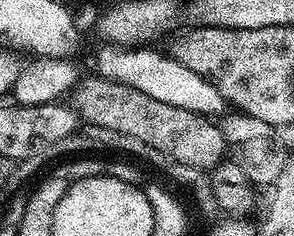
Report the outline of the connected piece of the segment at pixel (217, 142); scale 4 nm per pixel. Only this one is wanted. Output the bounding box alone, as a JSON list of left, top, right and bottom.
[71,74,226,173]

